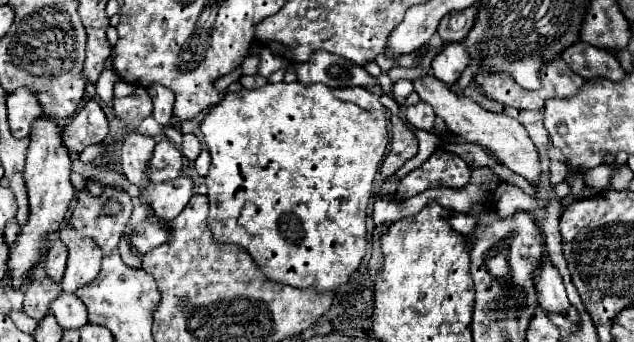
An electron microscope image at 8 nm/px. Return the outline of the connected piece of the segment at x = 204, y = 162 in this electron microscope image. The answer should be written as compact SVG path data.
M201 151L199 159L195 161L197 175L201 175L201 177L207 177L207 173L209 173L209 167L211 167L211 157L209 157L209 153L207 153L207 151Z

